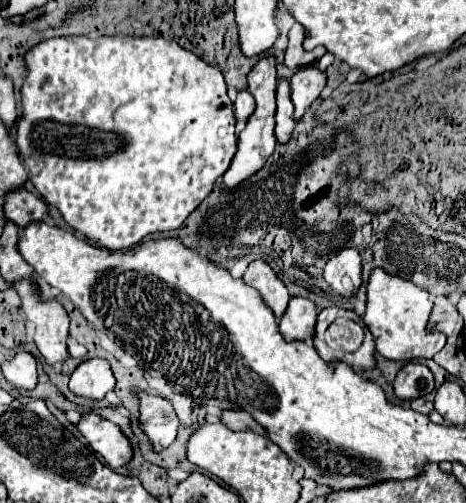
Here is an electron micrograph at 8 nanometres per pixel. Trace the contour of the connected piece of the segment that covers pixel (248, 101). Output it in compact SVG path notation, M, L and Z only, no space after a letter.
M239 91L237 99L235 99L235 117L237 117L237 121L245 123L253 115L253 111L255 111L255 101L249 95L249 91Z

